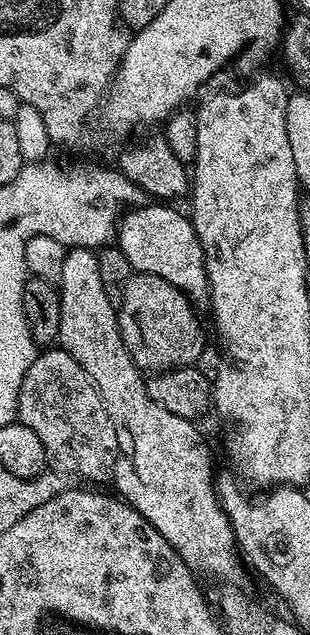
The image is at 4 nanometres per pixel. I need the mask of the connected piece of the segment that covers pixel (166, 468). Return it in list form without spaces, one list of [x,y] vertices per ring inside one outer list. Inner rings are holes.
[[[73,247],[66,252],[59,292],[61,314],[57,341],[60,348],[69,352],[71,359],[75,359],[75,363],[79,363],[83,371],[87,371],[115,427],[118,455],[111,481],[112,484],[117,484],[116,492],[120,499],[139,511],[139,515],[143,515],[143,519],[147,519],[147,523],[151,523],[151,527],[155,527],[155,531],[159,531],[159,535],[163,535],[163,539],[171,543],[171,547],[189,564],[190,569],[198,574],[206,573],[209,577],[235,576],[239,550],[231,523],[217,498],[213,453],[194,422],[179,415],[171,415],[171,411],[159,407],[159,403],[155,403],[151,395],[147,395],[146,378],[123,343],[123,335],[117,322],[117,309],[103,287],[97,253],[94,250]]]

